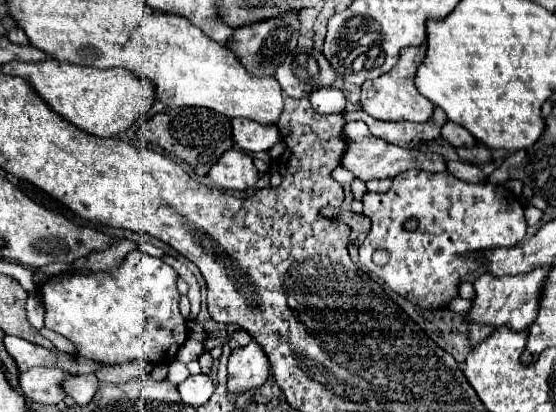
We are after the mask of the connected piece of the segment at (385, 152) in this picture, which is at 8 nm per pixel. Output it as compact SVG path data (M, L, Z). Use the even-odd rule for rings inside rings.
M351 121L345 125L345 135L351 139L349 147L341 159L341 167L349 169L357 179L361 181L371 181L371 179L395 179L399 173L407 171L407 169L425 169L425 171L445 171L447 169L447 161L445 157L437 155L437 153L423 153L419 149L405 149L405 147L395 147L393 143L379 139L375 135L371 135L369 127L365 125L365 121Z

